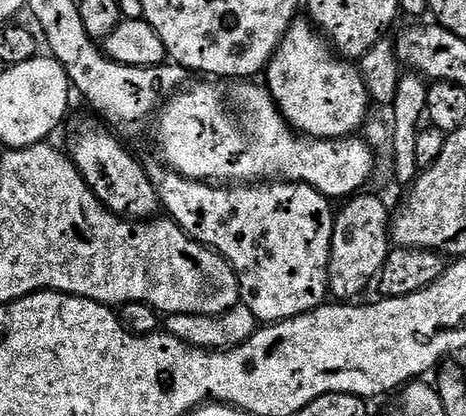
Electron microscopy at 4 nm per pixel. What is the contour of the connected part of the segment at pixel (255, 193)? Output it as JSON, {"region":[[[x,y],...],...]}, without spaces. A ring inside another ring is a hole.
{"region":[[[145,159],[143,166],[160,195],[163,211],[187,236],[213,248],[228,261],[240,283],[240,304],[248,307],[260,322],[269,325],[289,320],[319,308],[329,299],[328,267],[334,230],[334,207],[329,197],[308,184],[294,184],[286,180],[240,182],[235,186],[191,180],[169,168],[163,159],[155,159]]]}

